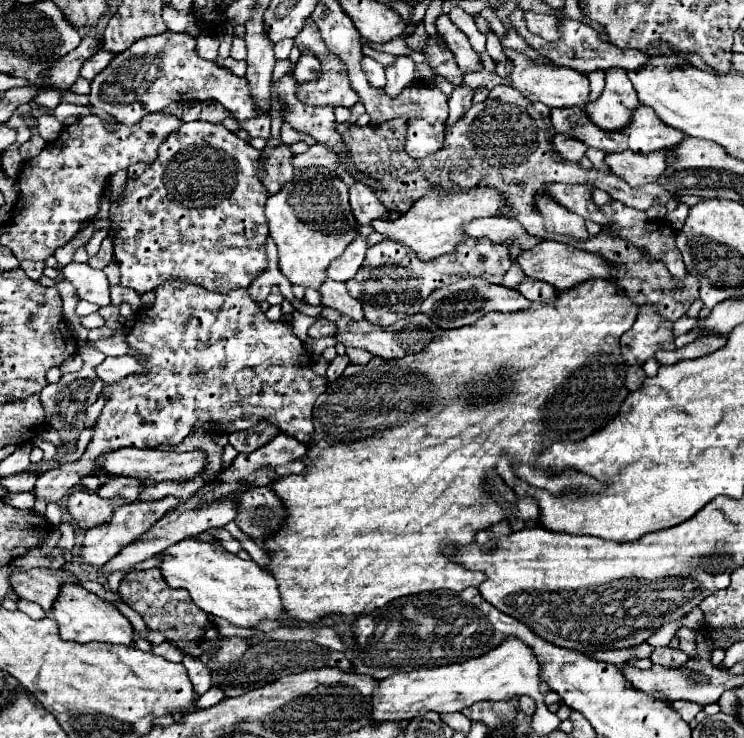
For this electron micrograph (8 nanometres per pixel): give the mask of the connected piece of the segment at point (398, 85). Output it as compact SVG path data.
M398 55L396 63L386 67L386 87L384 91L390 97L396 97L406 85L410 85L414 81L414 61L408 55Z

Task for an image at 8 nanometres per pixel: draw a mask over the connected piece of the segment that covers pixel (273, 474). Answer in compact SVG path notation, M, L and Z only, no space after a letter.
M278 433L270 443L262 445L256 451L238 453L234 463L230 467L226 467L226 471L222 471L224 487L218 487L218 491L212 491L210 497L224 497L226 493L232 493L232 491L238 489L238 483L262 487L262 485L268 485L268 481L276 479L282 473L300 473L300 471L306 469L304 453L306 453L306 445L300 445L300 441L292 439L292 435L288 435L288 433Z

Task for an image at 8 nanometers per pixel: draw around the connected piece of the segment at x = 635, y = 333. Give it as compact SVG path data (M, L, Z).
M642 305L634 325L620 337L622 355L628 366L644 365L660 349L666 351L676 349L672 323L658 319L652 311L654 311L652 305Z

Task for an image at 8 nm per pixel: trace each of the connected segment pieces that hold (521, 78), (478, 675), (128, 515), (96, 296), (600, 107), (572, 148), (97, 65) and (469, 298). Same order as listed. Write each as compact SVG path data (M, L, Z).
M503 47L503 52L508 55L508 59L514 61L514 71L508 79L504 79L504 83L516 87L518 91L522 91L522 95L528 101L542 101L548 107L572 107L572 105L586 105L588 97L590 97L590 81L588 75L576 71L576 69L568 69L568 67L556 67L556 65L534 65L526 55L522 53L514 53L512 49Z
M506 637L504 643L500 643L496 649L490 649L482 657L386 677L372 695L372 721L410 721L412 717L420 717L428 711L462 711L478 701L506 701L522 695L538 701L544 699L538 691L538 683L540 663L536 661L532 649L528 649L518 637Z
M166 497L166 499L160 499L160 501L152 501L152 503L134 501L134 503L128 503L128 505L118 507L118 509L114 511L110 523L86 531L84 545L80 547L80 559L82 559L82 563L86 563L86 565L90 565L90 567L102 567L102 565L108 563L124 545L128 545L128 541L138 539L144 531L150 529L152 523L156 523L164 513L172 511L172 509L178 507L178 505L180 505L180 499L176 499L176 497Z
M68 263L62 275L74 285L80 299L96 305L110 305L110 285L102 269L92 269L88 263Z
M608 69L606 71L606 87L598 99L586 105L590 119L606 129L622 129L630 123L632 111L640 105L636 97L636 89L628 79L628 71L624 69Z
M556 135L556 137L554 137L554 149L556 149L566 161L574 161L574 163L578 163L578 161L584 157L584 153L586 153L586 145L584 145L584 143L580 143L580 141L576 141L576 139L568 139L568 137L564 137L564 135Z
M104 47L96 53L96 55L92 55L86 63L84 63L84 67L82 67L82 71L80 71L80 75L84 77L84 79L88 79L88 81L92 81L110 61L114 59L114 53L108 53Z
M462 279L462 281L456 281L452 285L444 285L444 287L436 289L422 303L422 313L430 315L436 327L456 329L456 327L472 325L476 319L480 319L484 313L490 313L490 311L514 313L514 311L526 311L526 309L530 309L530 305L532 305L532 301L528 301L516 289L494 285L494 283L488 283L484 279Z

